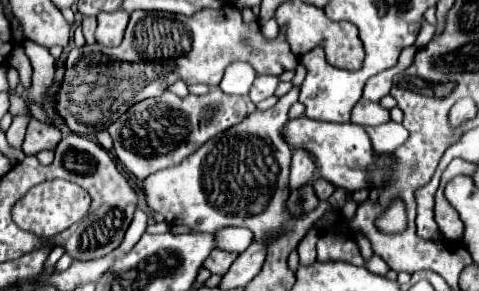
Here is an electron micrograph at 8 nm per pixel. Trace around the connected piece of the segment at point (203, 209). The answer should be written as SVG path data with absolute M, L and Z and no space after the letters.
M294 86L283 95L277 105L269 111L255 111L245 117L239 125L233 125L225 133L209 139L197 153L189 155L181 165L161 169L145 179L147 203L155 213L161 213L169 225L189 225L193 231L215 233L225 227L247 227L253 231L255 241L273 233L273 229L289 221L285 201L289 195L289 167L291 167L291 147L283 139L283 129L287 125L287 111L298 101L299 86Z

